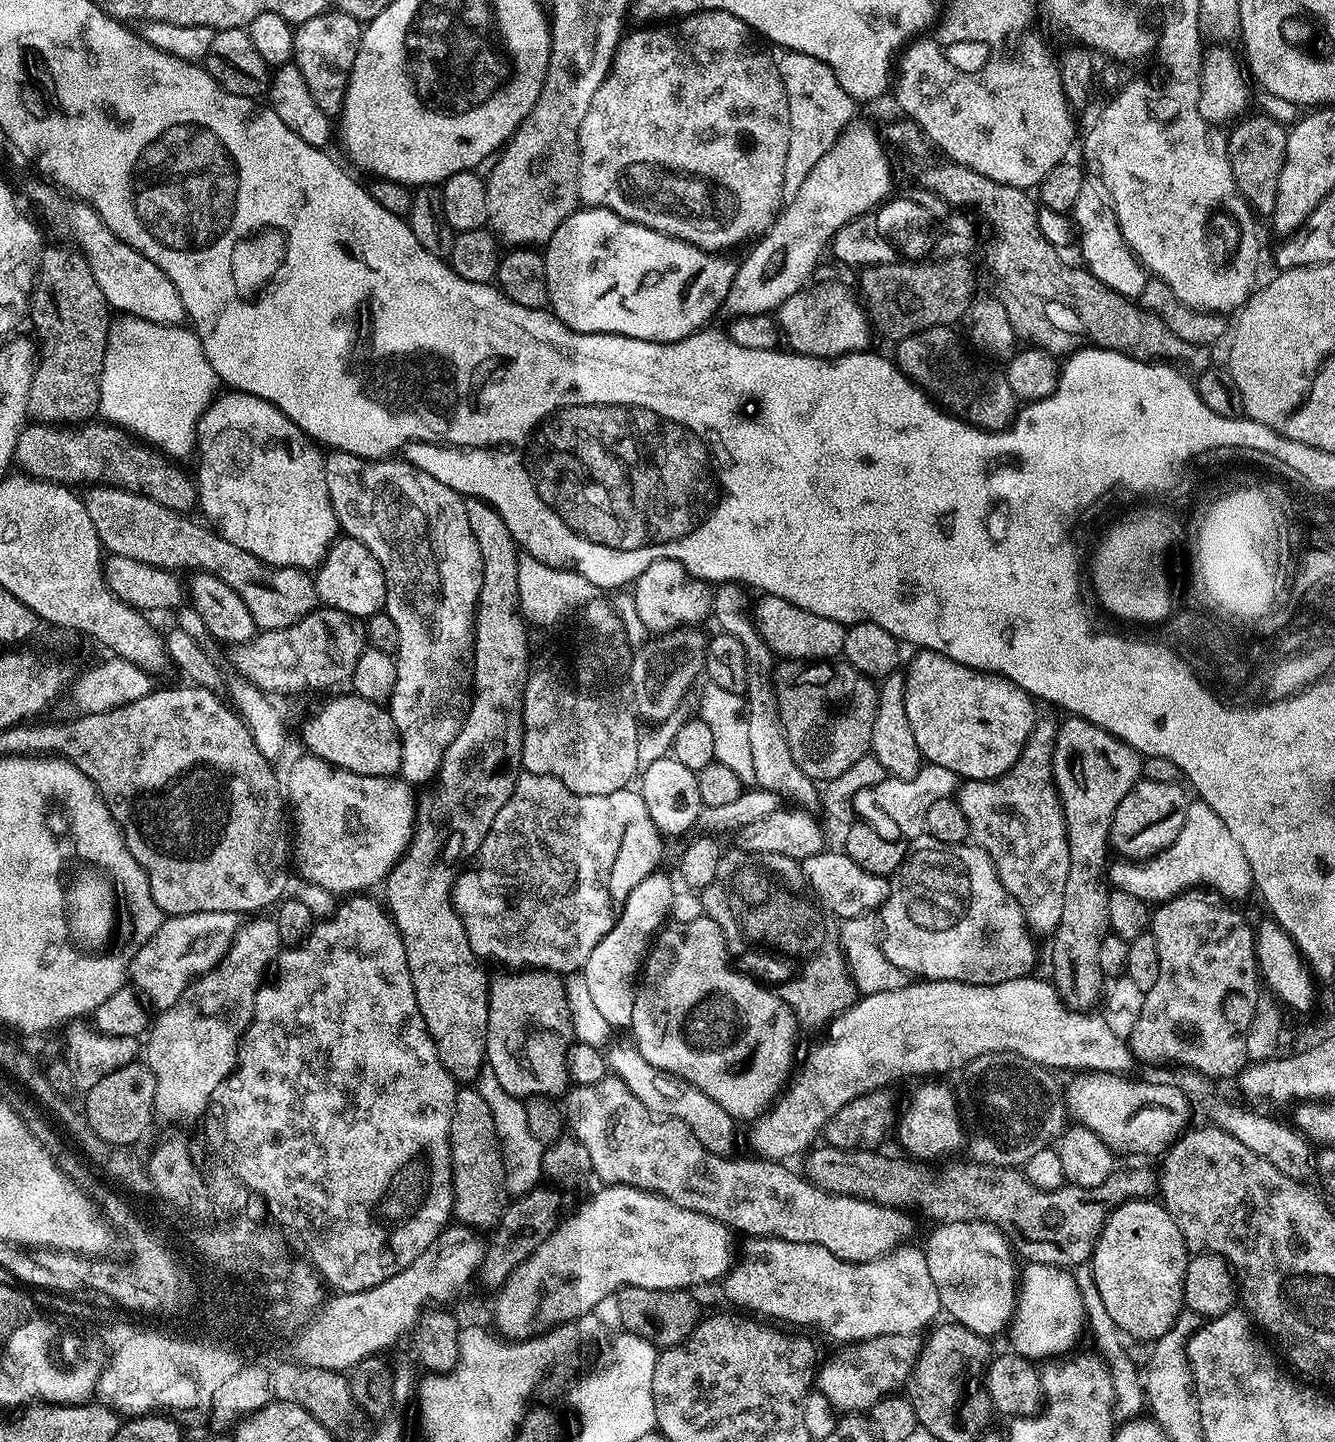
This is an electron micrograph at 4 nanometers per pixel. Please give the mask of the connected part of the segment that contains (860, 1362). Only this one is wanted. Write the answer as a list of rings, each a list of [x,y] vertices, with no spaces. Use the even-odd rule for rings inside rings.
[[[919,1335],[879,1336],[874,1340],[857,1343],[844,1365],[828,1364],[818,1372],[818,1392],[844,1414],[860,1414],[872,1407],[884,1396],[891,1396],[907,1385],[912,1367],[920,1357],[922,1340]]]

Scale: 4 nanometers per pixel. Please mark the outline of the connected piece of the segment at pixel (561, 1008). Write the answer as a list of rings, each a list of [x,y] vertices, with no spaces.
[[[539,970],[504,975],[508,976],[495,977],[488,989],[487,1067],[498,1074],[498,1082],[510,1094],[519,1098],[556,1098],[570,1084],[568,1053],[574,1043],[565,981],[559,975]]]

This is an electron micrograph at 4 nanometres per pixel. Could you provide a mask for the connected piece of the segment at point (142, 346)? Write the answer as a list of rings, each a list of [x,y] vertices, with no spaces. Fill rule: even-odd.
[[[145,323],[132,336],[128,352],[105,355],[104,373],[100,376],[99,415],[109,424],[117,424],[133,436],[155,446],[172,458],[193,455],[196,448],[196,424],[217,391],[218,377],[210,362],[204,357],[204,349],[195,331],[171,324]]]

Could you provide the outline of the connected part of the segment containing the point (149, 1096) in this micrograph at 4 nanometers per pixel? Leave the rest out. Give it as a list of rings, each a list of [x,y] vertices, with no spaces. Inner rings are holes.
[[[133,1062],[126,1066],[118,1066],[118,1070],[113,1070],[111,1074],[106,1074],[106,1078],[101,1078],[93,1088],[87,1089],[84,1100],[84,1112],[88,1115],[88,1124],[96,1131],[96,1136],[100,1140],[105,1140],[105,1145],[118,1146],[114,1144],[132,1144],[135,1140],[140,1140],[148,1132],[148,1127],[152,1124],[152,1112],[157,1111],[156,1107],[156,1079],[147,1063]]]

